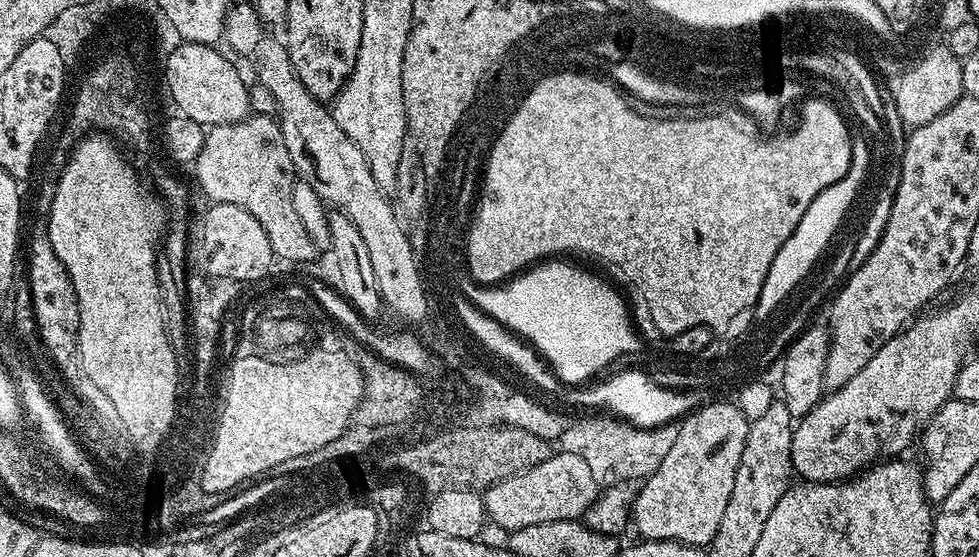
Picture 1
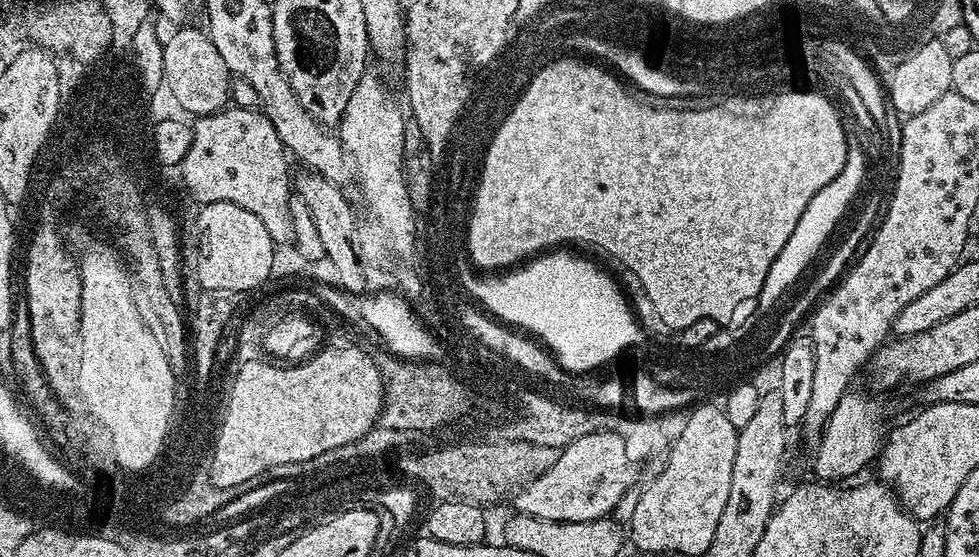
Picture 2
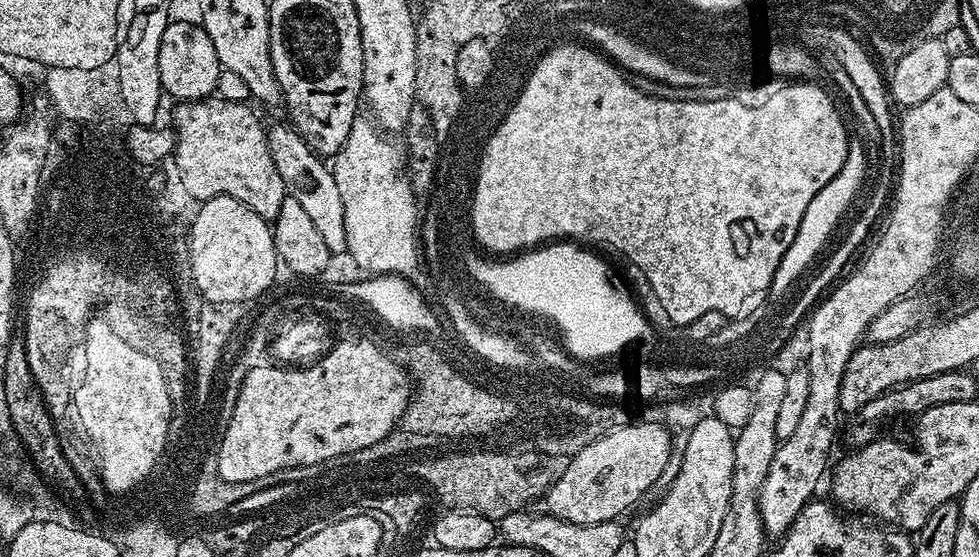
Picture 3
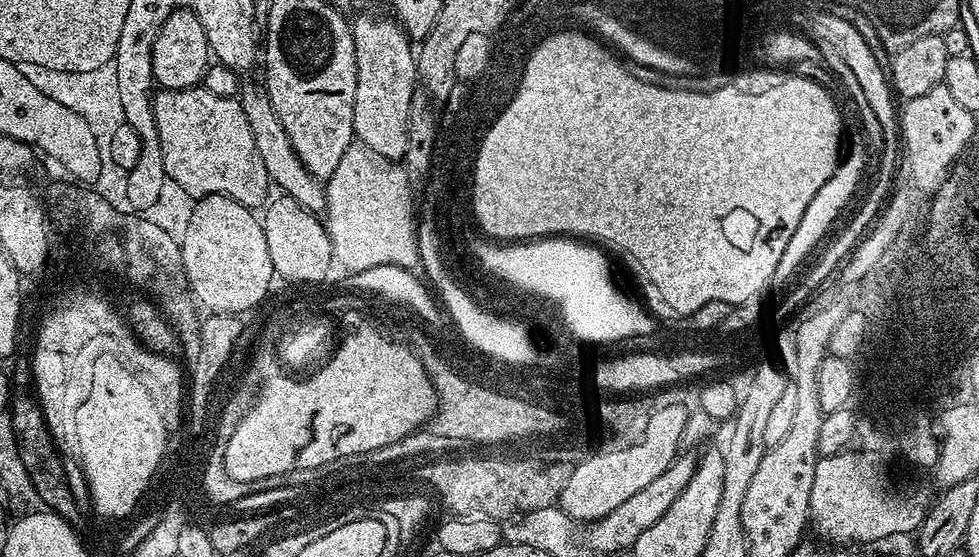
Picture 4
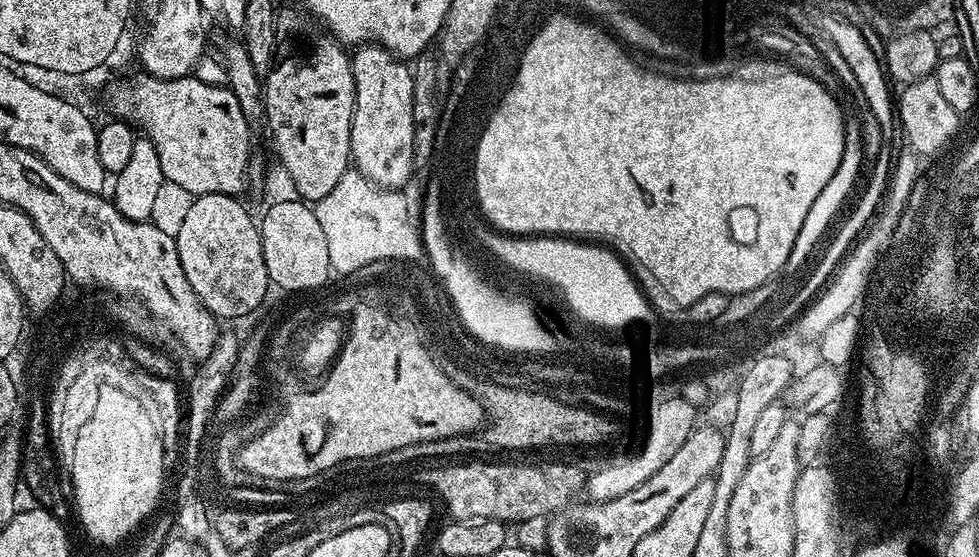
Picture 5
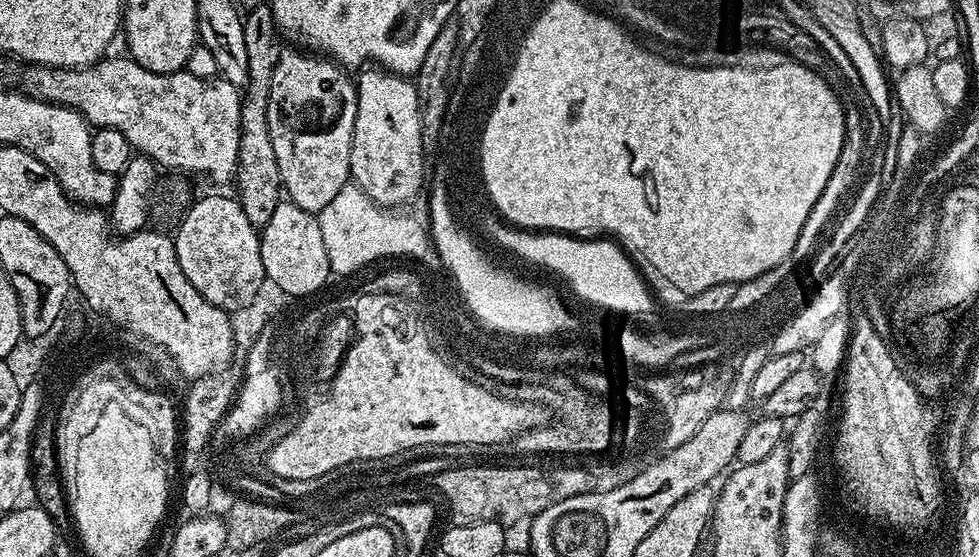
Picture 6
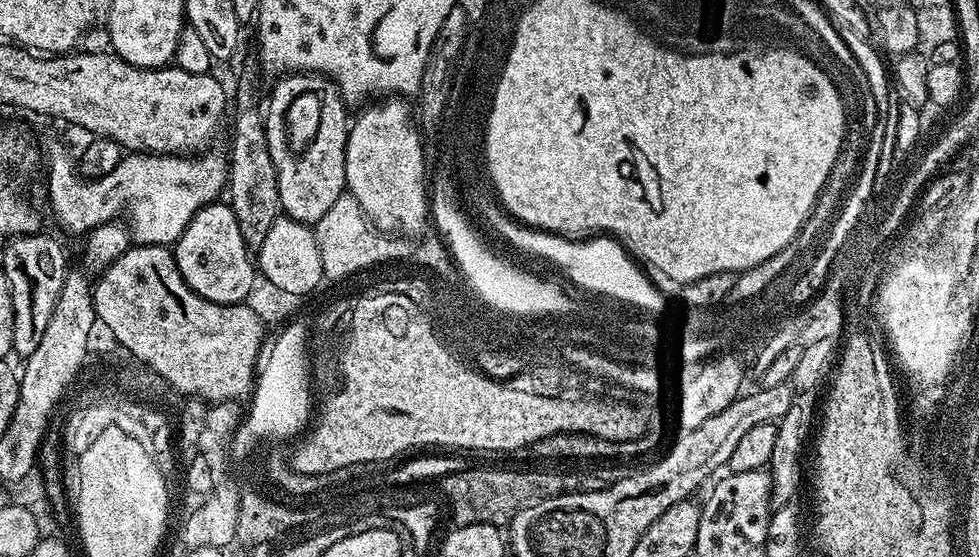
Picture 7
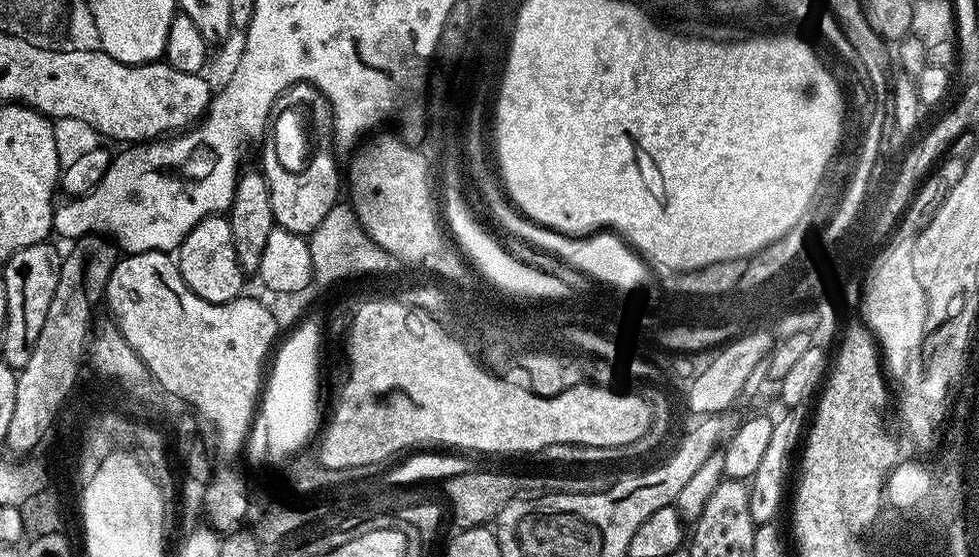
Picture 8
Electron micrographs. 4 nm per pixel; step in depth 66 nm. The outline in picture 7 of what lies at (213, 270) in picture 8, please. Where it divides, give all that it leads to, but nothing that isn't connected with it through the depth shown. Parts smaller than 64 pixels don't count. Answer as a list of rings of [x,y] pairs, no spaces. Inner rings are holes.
[[[227,202],[207,204],[186,226],[174,245],[176,265],[192,291],[215,304],[243,304],[247,301],[258,274],[254,256],[238,230],[232,205]]]

